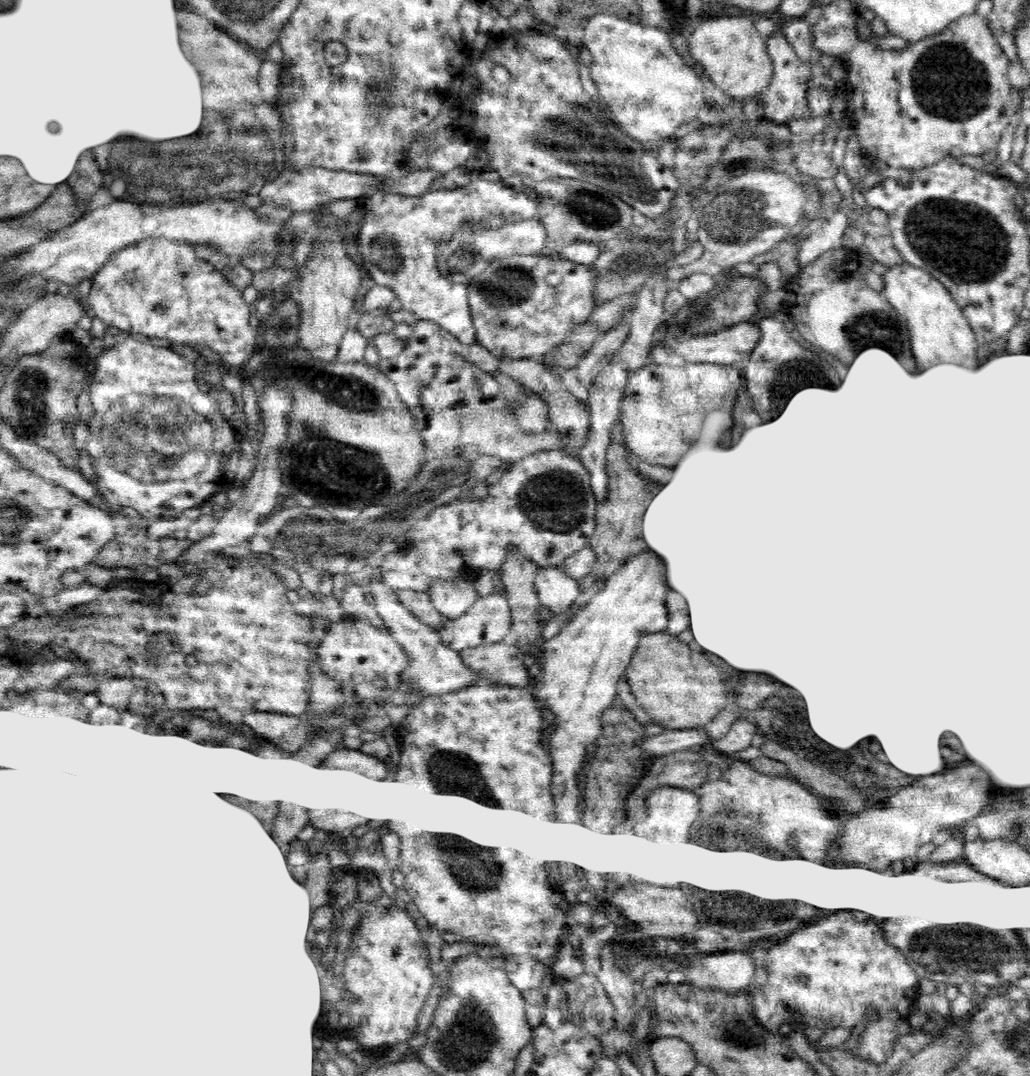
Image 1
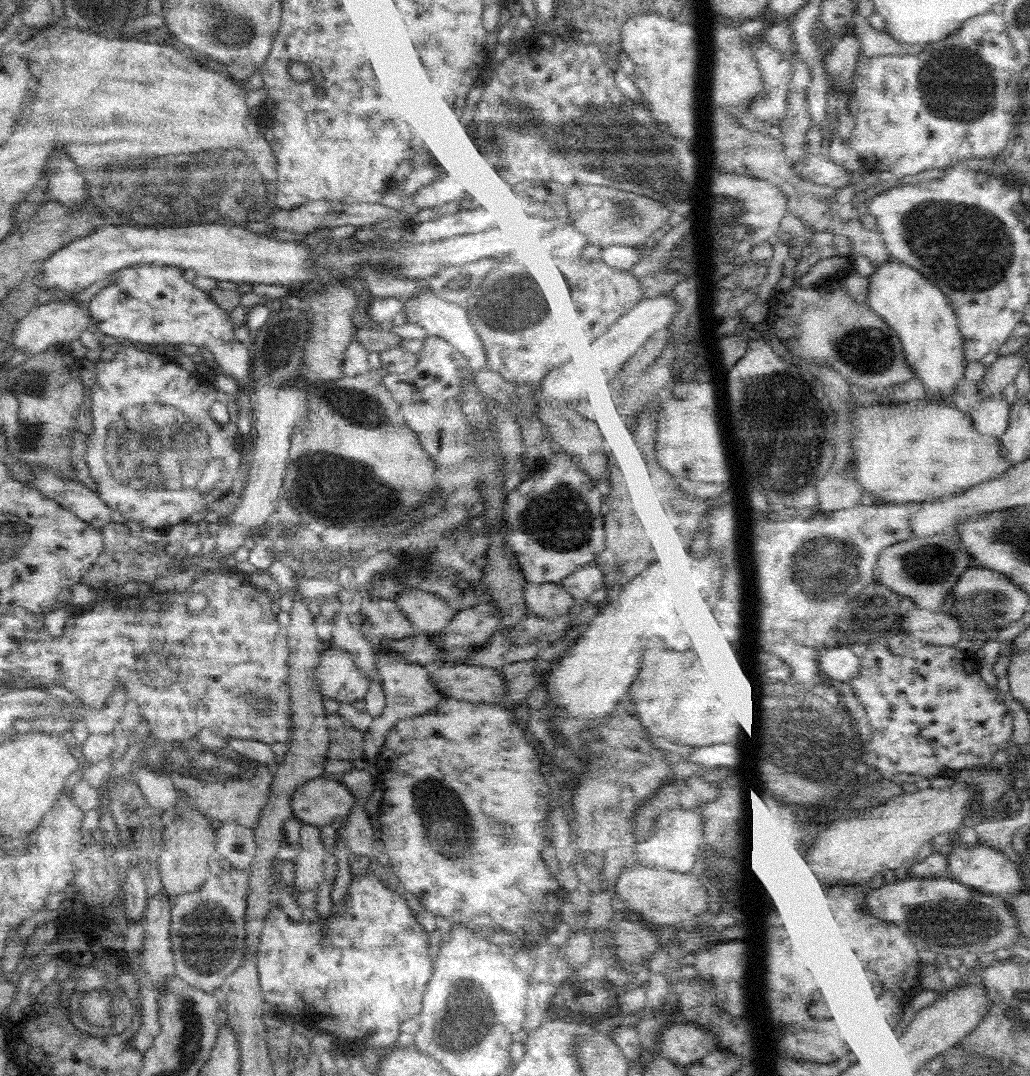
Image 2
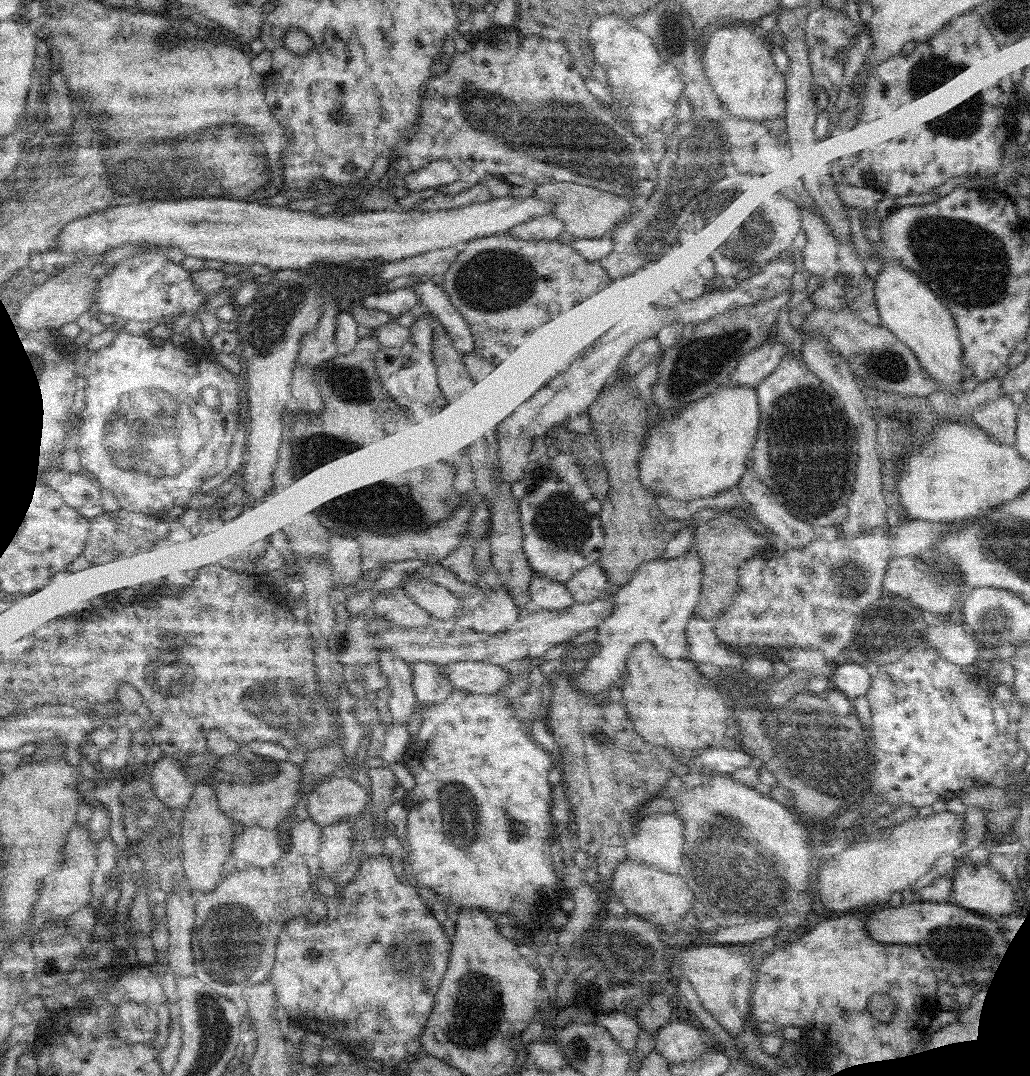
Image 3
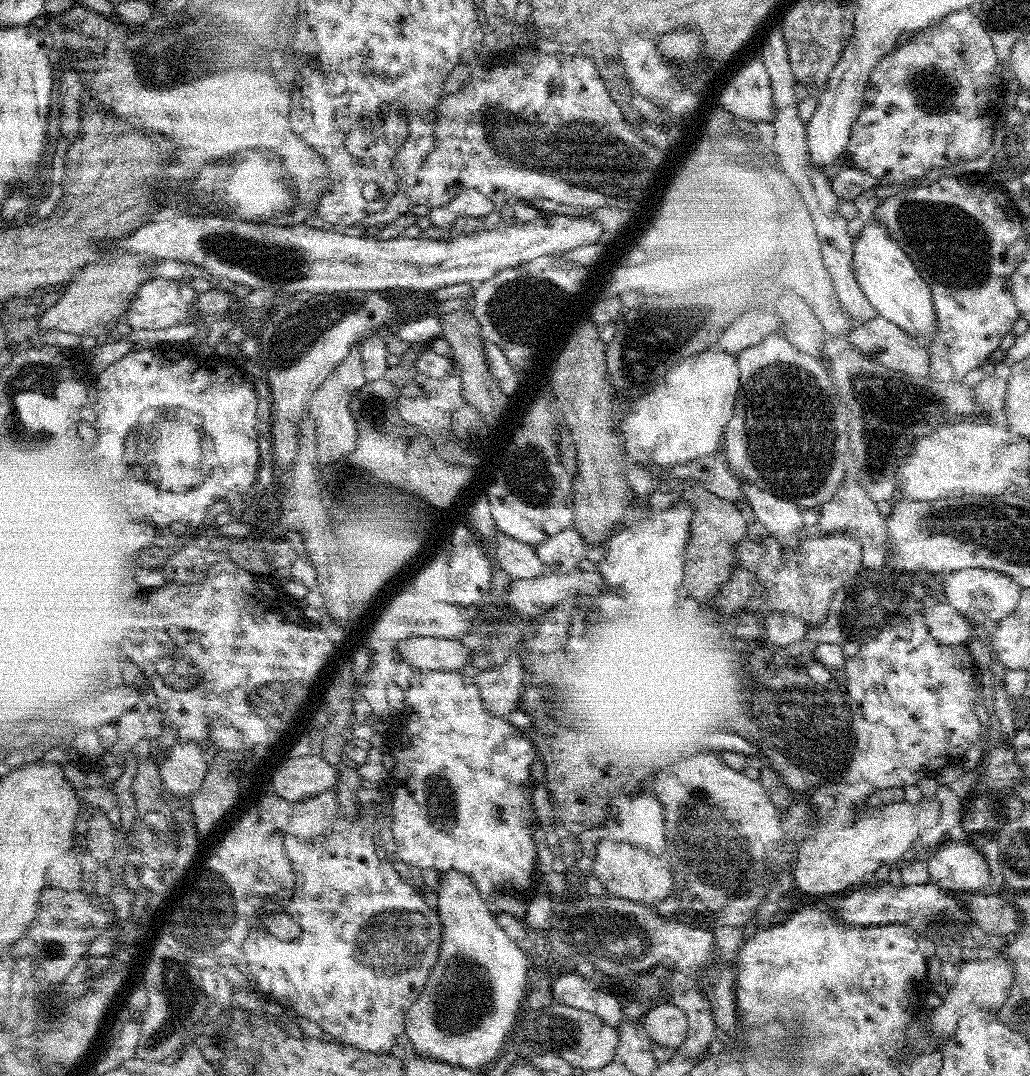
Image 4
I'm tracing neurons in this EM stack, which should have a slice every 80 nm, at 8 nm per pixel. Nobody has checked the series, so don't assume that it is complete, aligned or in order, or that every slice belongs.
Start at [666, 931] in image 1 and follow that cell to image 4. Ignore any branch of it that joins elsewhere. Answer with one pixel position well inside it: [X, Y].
[627, 871]

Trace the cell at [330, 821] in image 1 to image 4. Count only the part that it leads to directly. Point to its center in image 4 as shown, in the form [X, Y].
[309, 776]

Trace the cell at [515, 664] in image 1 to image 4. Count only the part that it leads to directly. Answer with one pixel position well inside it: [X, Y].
[420, 653]

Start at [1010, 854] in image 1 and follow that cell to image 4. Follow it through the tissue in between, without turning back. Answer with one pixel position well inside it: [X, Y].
[959, 867]

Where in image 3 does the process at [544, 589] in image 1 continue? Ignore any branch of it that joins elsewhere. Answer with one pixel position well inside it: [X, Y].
[546, 595]

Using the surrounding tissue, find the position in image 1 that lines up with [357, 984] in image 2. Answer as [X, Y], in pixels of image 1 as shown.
[363, 998]

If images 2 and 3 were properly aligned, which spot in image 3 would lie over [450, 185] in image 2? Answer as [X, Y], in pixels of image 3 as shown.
[442, 164]

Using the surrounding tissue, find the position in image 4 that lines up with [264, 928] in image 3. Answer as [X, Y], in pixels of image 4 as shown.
[235, 898]

